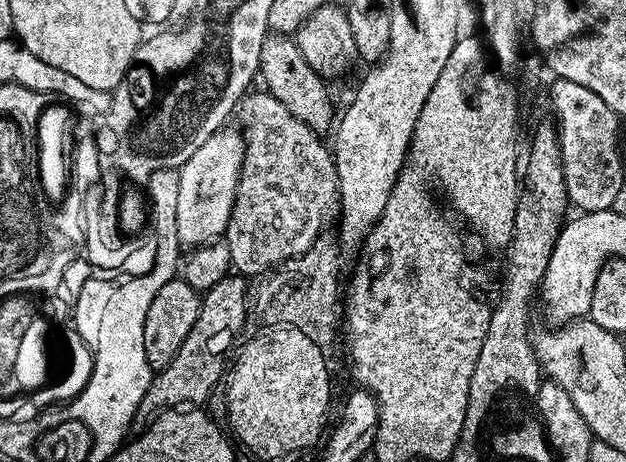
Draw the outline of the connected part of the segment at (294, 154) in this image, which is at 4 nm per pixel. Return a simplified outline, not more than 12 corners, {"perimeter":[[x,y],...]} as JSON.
{"perimeter":[[267,92],[242,102],[232,270],[301,258],[338,198],[321,135]]}

